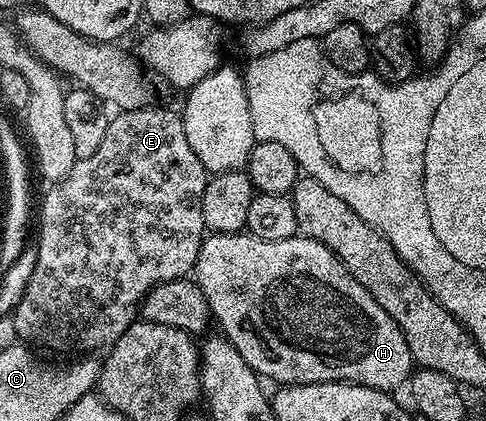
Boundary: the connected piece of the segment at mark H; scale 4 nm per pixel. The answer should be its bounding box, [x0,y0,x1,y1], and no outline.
[194,231,414,394]

